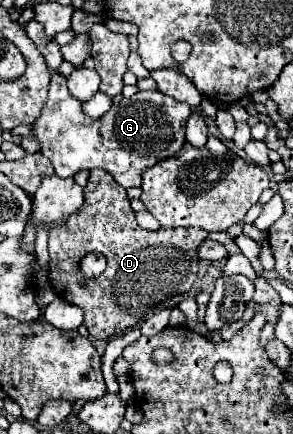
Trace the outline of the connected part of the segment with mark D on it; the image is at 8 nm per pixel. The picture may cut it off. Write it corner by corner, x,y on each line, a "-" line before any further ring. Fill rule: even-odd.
93,169
87,185
83,187
85,203
79,211
69,215
65,223
51,227
49,231
49,285
55,295
67,303
73,303
85,313
85,327
93,339
109,339
125,329
135,327
153,307
165,303
175,295
185,295
193,289
193,283
199,273
199,245
207,239
205,229
195,227
175,227
175,229
159,229
145,231
135,221
135,211
129,205
129,197
125,187
115,183
115,179
101,169
-
85,253
103,253
107,257
107,269
97,279
87,279
79,271
79,261

